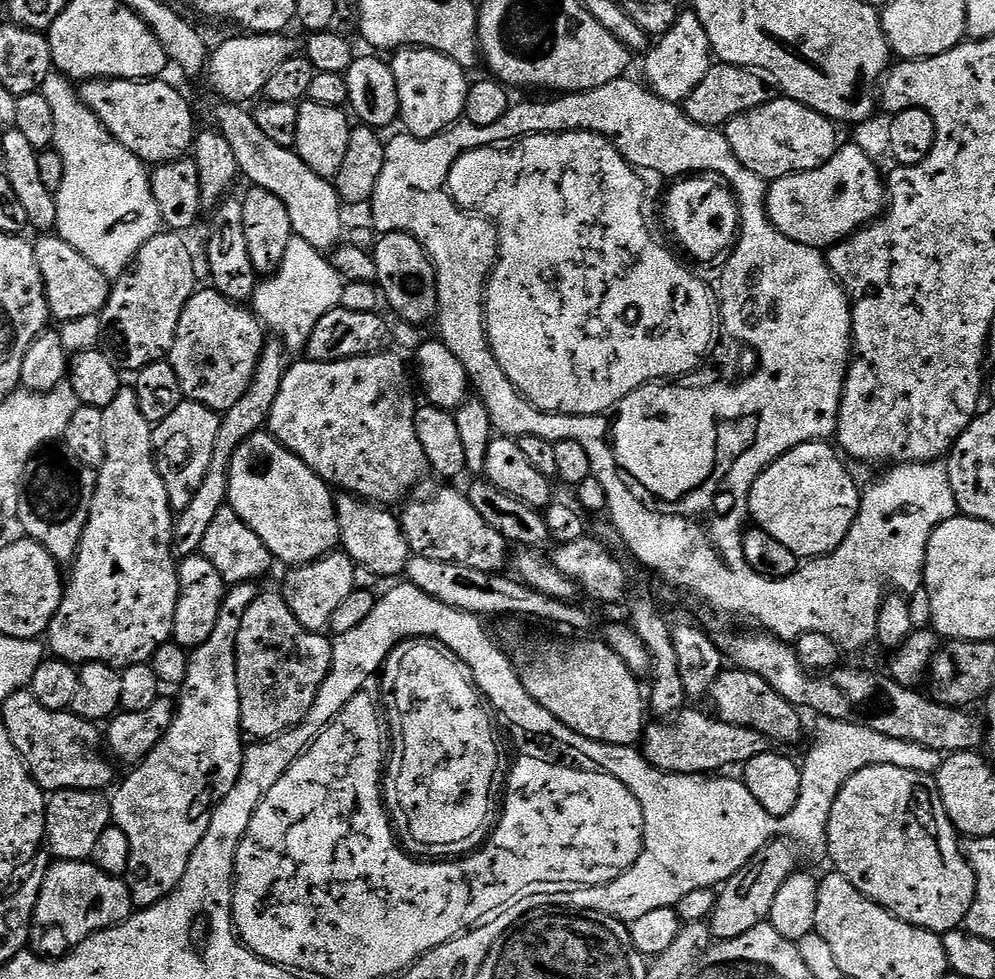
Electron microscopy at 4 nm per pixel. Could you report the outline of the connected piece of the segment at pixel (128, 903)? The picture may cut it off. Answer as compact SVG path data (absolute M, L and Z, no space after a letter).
M62 860L53 863L53 868L39 881L40 897L36 903L34 940L40 943L39 951L48 958L63 958L82 942L107 928L116 928L134 914L132 895L127 883L121 877L106 874L91 862L83 860Z

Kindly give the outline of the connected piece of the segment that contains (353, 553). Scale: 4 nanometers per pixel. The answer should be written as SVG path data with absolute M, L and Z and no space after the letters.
M340 494L335 497L336 517L338 518L338 526L340 527L340 544L342 550L347 556L362 567L372 570L373 574L379 578L385 576L396 576L405 571L408 567L408 543L404 537L404 532L400 529L400 521L395 515L391 516L387 507L371 502L365 502L358 496L351 494Z

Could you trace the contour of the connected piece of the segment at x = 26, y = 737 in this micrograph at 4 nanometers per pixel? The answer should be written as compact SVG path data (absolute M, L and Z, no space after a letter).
M31 690L10 694L10 698L2 701L2 708L2 718L6 722L10 742L14 742L34 782L45 793L51 794L58 790L99 792L107 789L107 784L112 780L114 764L102 751L102 732L96 729L99 727L93 721L84 720L71 710L46 710L46 706L34 698Z

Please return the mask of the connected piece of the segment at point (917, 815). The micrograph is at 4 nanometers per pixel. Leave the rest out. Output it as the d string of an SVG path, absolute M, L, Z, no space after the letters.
M885 764L870 766L866 770L858 770L858 774L854 774L854 778L850 778L850 782L846 782L846 786L842 786L842 790L834 802L834 810L830 810L827 852L829 858L832 859L831 867L835 871L841 872L863 896L870 898L875 904L882 906L890 915L896 916L902 922L943 934L957 931L968 919L970 906L976 897L976 875L964 856L961 837L942 806L942 798L938 794L935 775L927 776L921 772L902 770L898 766L886 766Z

